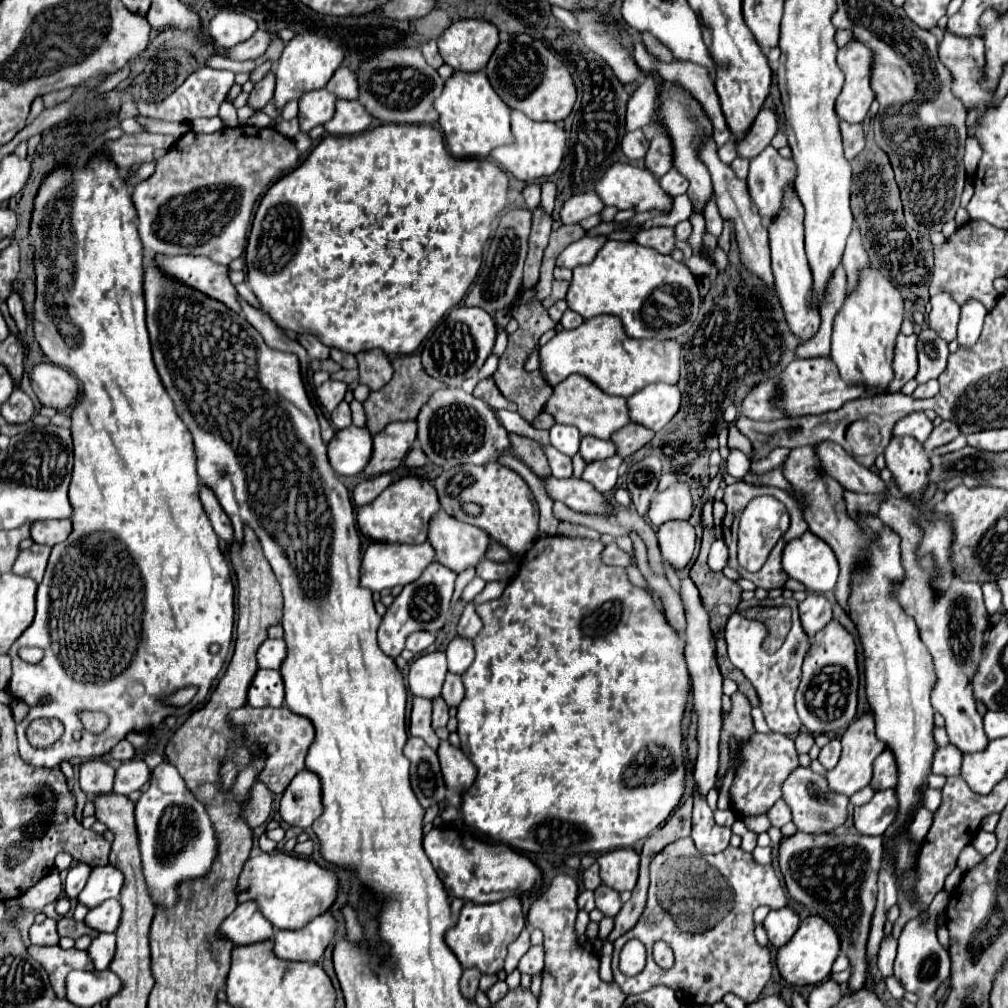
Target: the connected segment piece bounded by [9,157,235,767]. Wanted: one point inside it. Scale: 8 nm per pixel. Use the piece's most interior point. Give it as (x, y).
(130, 604)

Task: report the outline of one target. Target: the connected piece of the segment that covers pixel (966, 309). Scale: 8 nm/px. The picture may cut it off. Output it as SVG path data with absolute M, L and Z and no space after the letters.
M967 301L961 307L961 319L959 319L959 335L957 335L957 343L959 347L969 349L971 345L975 345L975 341L979 339L981 327L983 327L983 319L985 319L987 311L979 301Z

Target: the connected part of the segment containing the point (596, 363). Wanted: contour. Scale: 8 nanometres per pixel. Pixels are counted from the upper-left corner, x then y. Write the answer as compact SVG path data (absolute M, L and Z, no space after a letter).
M593 317L583 321L577 329L559 331L549 343L539 349L541 355L541 373L549 385L557 385L573 373L585 375L599 389L609 395L631 397L643 387L663 381L679 381L679 363L681 347L677 341L651 341L651 339L633 339L623 333L623 323L619 317Z

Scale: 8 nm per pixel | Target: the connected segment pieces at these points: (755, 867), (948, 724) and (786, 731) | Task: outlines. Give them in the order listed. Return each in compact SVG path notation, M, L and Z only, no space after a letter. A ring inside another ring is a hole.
M683 837L679 841L673 841L671 845L667 845L663 851L659 851L653 857L649 865L649 873L651 873L651 883L649 883L649 895L647 895L643 917L631 931L621 935L613 943L613 977L615 977L615 983L623 989L623 993L633 995L633 993L643 993L655 985L667 985L677 993L677 999L687 1005L705 1005L705 1003L713 1005L721 1001L725 993L735 993L747 1003L759 999L765 985L771 979L773 957L769 947L761 947L757 939L753 937L753 927L755 927L753 913L759 905L769 905L773 909L779 909L779 907L785 907L787 903L785 891L773 867L759 865L751 853L745 853L743 849L735 849L735 847L727 847L725 851L717 855L701 855L695 849L691 837ZM633 937L647 947L647 965L641 971L641 975L625 977L617 967L619 949L623 947L625 941ZM657 941L669 943L669 947L675 953L675 965L669 971L659 969L657 963L653 961L653 945Z
M889 497L881 505L881 511L877 515L901 537L901 561L905 567L905 581L897 591L897 599L907 609L907 613L915 617L921 639L935 663L937 683L931 691L931 705L945 717L945 729L951 744L962 753L983 751L989 739L983 733L983 719L975 707L975 697L971 689L971 677L975 677L975 669L979 669L983 637L989 625L989 613L983 605L981 585L965 583L953 575L949 589L935 589L935 581L939 581L939 575L935 571L935 561L931 553L927 557L917 555L919 541L923 539L923 529L919 523L925 521L925 517L917 511L911 499Z
M779 597L779 599L765 599L763 605L787 605L793 611L793 627L783 643L783 647L775 653L775 655L767 655L761 651L761 641L765 639L765 627L759 621L749 621L745 617L741 617L739 613L743 611L743 607L749 605L759 605L757 599L751 601L741 601L739 611L735 611L725 625L725 641L727 641L727 653L729 653L729 661L751 681L751 685L757 691L759 697L759 707L763 711L763 717L769 725L769 729L773 733L781 733L781 735L797 735L801 729L801 721L797 717L795 711L795 691L799 685L799 677L801 677L801 663L803 657L811 645L809 637L805 635L801 623L799 623L799 615L797 615L797 601Z

